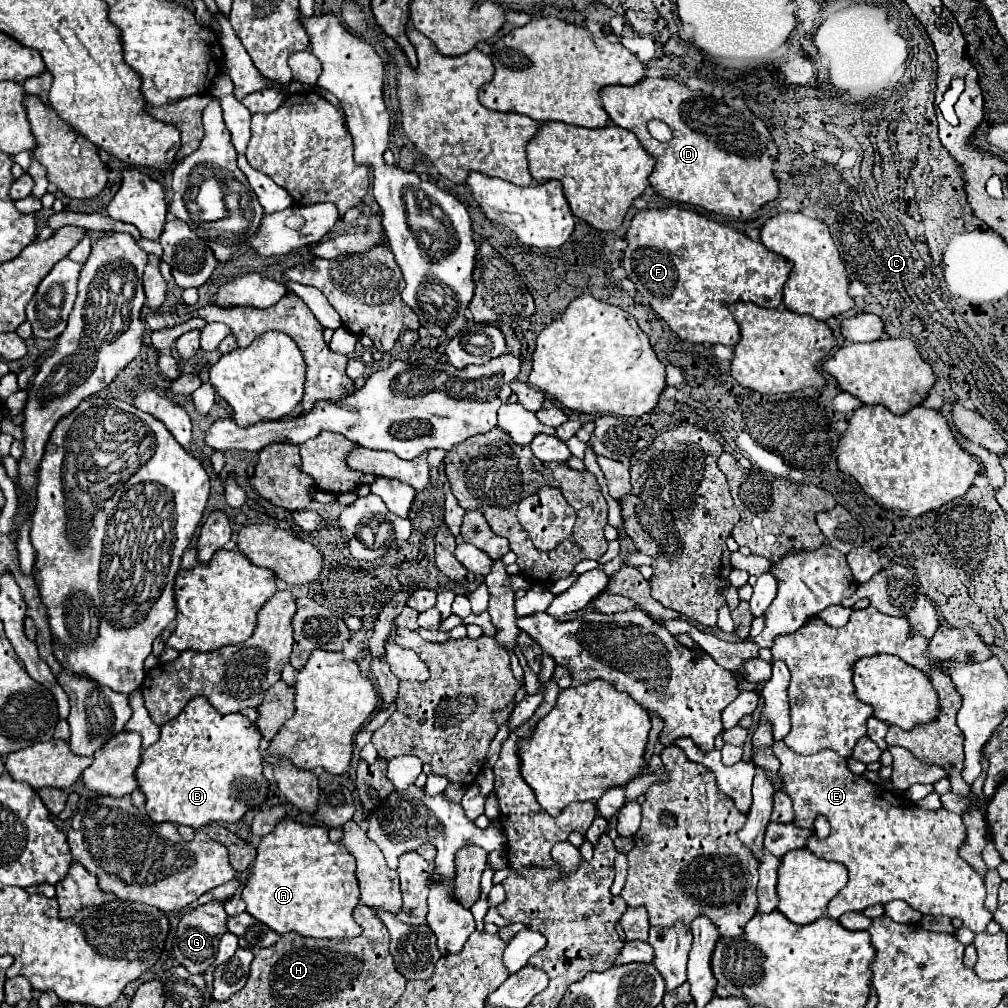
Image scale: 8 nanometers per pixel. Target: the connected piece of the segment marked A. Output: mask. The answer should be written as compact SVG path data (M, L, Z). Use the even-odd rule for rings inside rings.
M282 818L274 830L260 838L256 848L256 858L248 868L248 880L242 890L242 900L246 902L246 912L266 924L270 930L278 934L298 932L310 938L354 938L362 930L352 918L352 910L360 902L358 882L354 876L356 860L352 854L328 840L326 826L302 826L290 818Z

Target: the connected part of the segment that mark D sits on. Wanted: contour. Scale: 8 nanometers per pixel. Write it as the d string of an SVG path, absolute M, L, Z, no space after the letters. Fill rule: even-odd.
M642 78L634 86L604 86L604 90L600 92L600 100L610 120L616 126L634 132L640 144L656 160L648 180L650 186L660 196L676 202L702 206L708 212L726 214L734 218L742 218L742 216L746 218L752 212L756 212L762 204L778 196L778 182L772 174L772 164L776 160L778 150L764 122L748 110L742 98L716 100L712 96L704 96L702 92L692 92L686 84L680 84L672 78ZM652 118L660 118L664 124L672 128L670 142L658 142L648 134L646 122Z

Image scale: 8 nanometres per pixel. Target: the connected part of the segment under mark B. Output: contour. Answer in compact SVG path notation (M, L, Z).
M196 696L186 708L170 722L160 726L156 744L142 750L142 762L136 768L138 788L146 796L146 812L154 822L174 822L192 828L210 822L238 822L250 808L266 802L268 782L262 776L264 764L260 756L260 732L240 712L222 714L206 696Z

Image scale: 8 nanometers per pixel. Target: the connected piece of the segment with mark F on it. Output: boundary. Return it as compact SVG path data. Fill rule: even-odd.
M668 206L658 210L642 210L634 214L626 232L626 250L622 266L634 288L644 296L650 308L686 342L694 344L724 344L734 346L740 330L730 314L732 302L754 302L762 308L778 308L782 302L782 286L792 270L792 262L780 254L770 252L762 242L750 240L746 234L708 220L694 210Z

